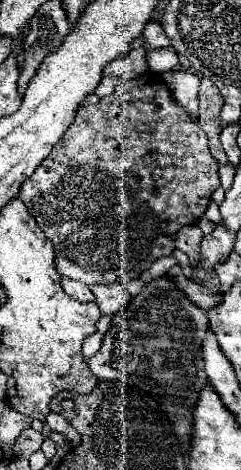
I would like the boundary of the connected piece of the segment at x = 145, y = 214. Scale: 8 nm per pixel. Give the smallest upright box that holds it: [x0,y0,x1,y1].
[18,73,220,285]

